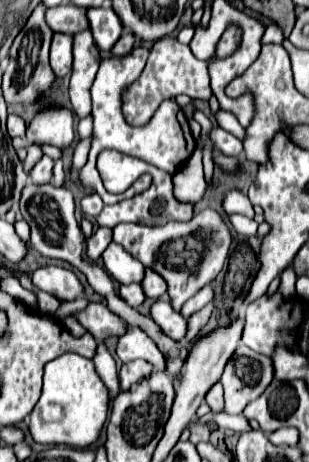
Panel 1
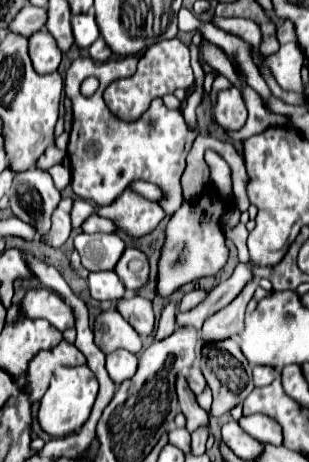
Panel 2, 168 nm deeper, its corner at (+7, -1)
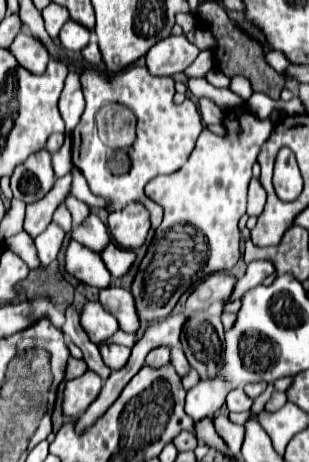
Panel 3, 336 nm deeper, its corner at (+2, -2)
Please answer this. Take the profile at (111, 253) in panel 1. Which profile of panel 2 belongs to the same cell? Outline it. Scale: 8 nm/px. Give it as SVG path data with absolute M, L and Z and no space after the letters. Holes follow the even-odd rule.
M77 234L75 250L81 254L83 266L93 270L113 270L117 266L117 258L121 258L121 250L125 250L125 242L119 234Z

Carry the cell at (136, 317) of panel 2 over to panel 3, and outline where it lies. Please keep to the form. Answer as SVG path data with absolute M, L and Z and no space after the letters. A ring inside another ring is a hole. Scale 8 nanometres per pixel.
M106 287L106 289L100 289L98 299L100 299L102 307L106 307L106 311L110 311L118 319L118 325L124 333L138 331L140 321L138 321L136 309L134 309L134 297L128 289Z

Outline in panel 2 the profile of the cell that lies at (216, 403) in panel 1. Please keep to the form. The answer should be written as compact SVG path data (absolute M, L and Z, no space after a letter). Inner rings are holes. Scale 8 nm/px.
M195 364L195 366L191 368L191 372L187 374L187 382L189 382L189 388L191 388L195 394L201 394L201 392L207 388L207 382L205 382L205 378L203 378L203 374L201 374L201 370L199 370L197 364Z

